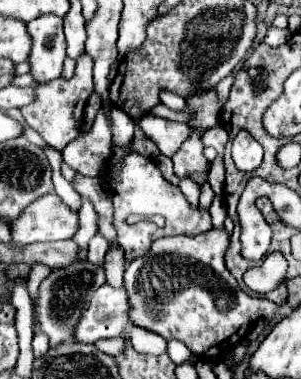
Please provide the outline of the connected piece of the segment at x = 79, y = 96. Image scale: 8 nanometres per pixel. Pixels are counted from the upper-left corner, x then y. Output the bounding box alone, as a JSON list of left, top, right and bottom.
[22,53,94,151]

